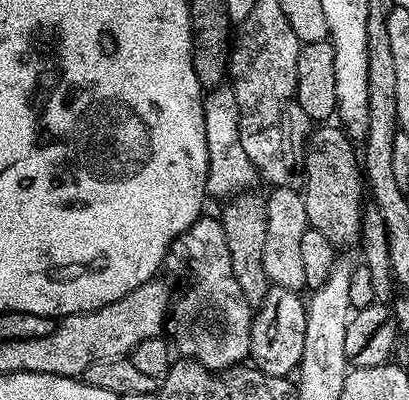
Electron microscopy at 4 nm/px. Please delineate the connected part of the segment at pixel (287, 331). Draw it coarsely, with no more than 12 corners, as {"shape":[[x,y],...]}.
{"shape":[[270,285],[256,306],[249,357],[272,377],[303,359],[307,305]]}

